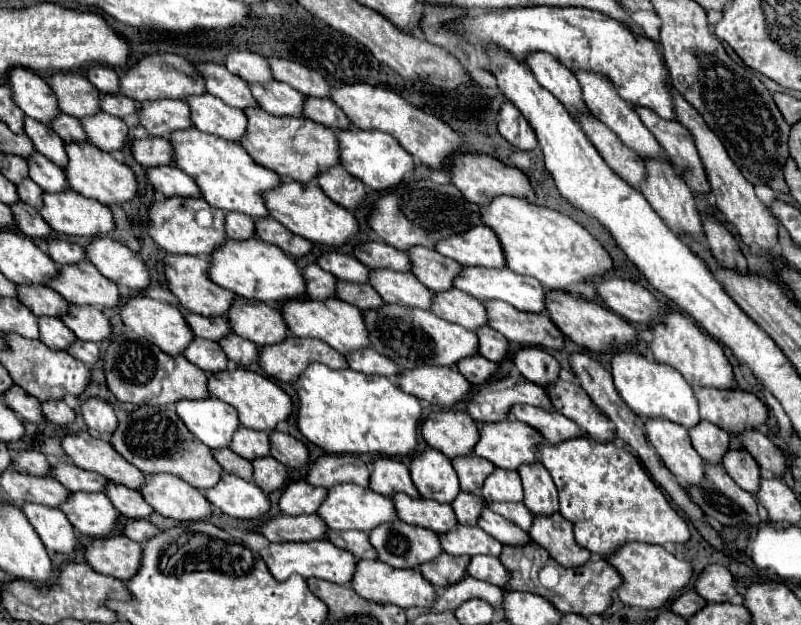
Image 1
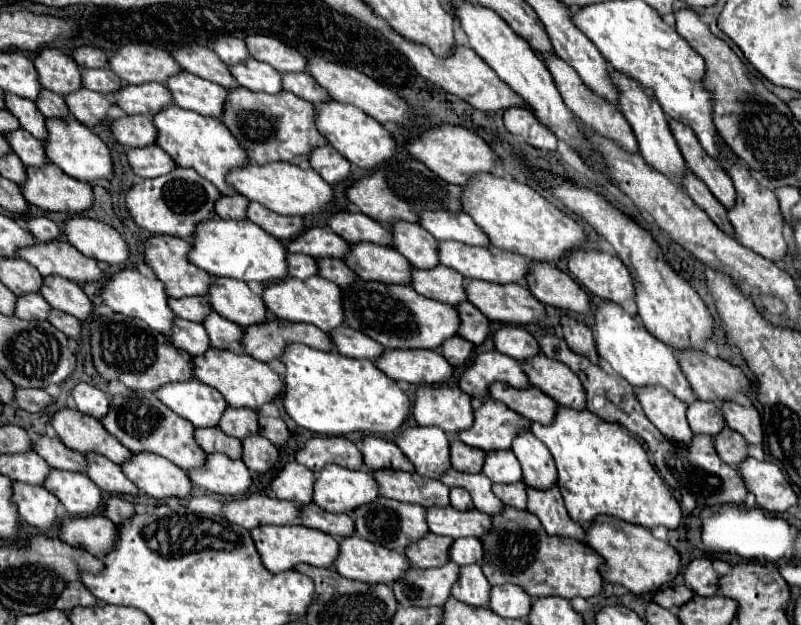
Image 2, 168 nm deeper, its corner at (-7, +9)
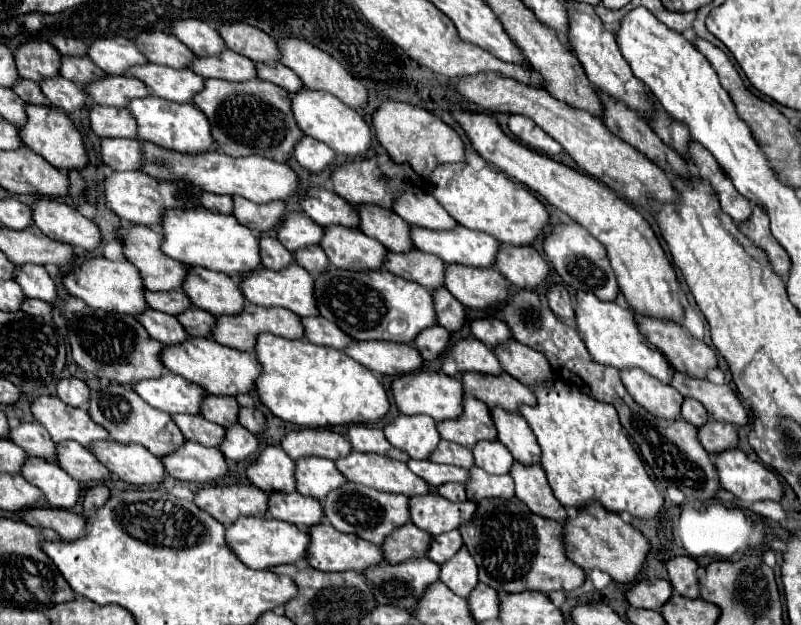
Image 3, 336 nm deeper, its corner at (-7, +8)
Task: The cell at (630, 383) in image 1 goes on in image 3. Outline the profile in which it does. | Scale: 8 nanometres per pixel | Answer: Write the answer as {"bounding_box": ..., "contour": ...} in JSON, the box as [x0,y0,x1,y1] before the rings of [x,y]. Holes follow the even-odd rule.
{"bounding_box":[577,292,673,384],"contour":[[[577,292],[577,328],[583,334],[585,346],[595,362],[613,366],[617,370],[631,370],[641,368],[643,372],[651,374],[663,384],[669,384],[673,380],[673,366],[667,362],[667,358],[639,332],[639,326],[635,322],[635,314],[629,308],[619,306],[617,302],[601,302],[595,294],[589,292]]]}

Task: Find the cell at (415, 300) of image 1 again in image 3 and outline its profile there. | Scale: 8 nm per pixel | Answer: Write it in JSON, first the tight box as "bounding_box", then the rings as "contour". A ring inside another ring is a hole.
{"bounding_box":[321,226,389,270],"contour":[[[345,226],[325,228],[321,248],[329,262],[341,270],[383,270],[389,252],[381,242],[361,234],[361,230]]]}

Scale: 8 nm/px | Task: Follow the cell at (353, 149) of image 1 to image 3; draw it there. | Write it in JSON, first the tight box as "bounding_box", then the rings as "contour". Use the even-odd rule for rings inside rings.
{"bounding_box":[291,88,373,158],"contour":[[[303,88],[301,92],[291,94],[291,102],[293,102],[293,114],[295,114],[299,128],[307,136],[333,148],[337,154],[345,158],[363,158],[367,150],[371,148],[373,134],[371,134],[369,124],[353,108],[345,106],[337,96],[329,92],[317,92],[317,90]]]}

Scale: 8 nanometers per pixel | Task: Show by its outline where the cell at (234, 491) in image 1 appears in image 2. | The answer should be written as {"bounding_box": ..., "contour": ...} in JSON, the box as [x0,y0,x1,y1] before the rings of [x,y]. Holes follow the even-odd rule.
{"bounding_box":[187,453,251,497],"contour":[[[207,453],[205,463],[189,469],[187,475],[201,489],[231,497],[243,495],[251,485],[251,473],[245,469],[245,463],[223,453]]]}

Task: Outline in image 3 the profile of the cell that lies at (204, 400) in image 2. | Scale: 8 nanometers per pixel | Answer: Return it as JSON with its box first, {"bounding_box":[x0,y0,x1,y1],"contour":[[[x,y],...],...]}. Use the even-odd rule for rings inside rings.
{"bounding_box":[133,372,205,414],"contour":[[[167,372],[157,380],[141,380],[133,390],[153,408],[167,414],[201,414],[205,390],[201,386]]]}

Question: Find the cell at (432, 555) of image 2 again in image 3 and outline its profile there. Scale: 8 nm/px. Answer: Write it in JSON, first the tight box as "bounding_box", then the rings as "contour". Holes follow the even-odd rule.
{"bounding_box":[383,522,433,564],"contour":[[[411,522],[395,530],[383,544],[385,560],[391,564],[401,564],[411,558],[423,558],[429,552],[433,536],[425,530],[419,530]]]}

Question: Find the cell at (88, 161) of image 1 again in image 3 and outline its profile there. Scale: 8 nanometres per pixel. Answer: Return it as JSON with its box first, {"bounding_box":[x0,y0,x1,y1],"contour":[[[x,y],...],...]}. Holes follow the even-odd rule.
{"bounding_box":[21,104,89,170],"contour":[[[29,104],[27,116],[29,116],[27,124],[21,128],[21,140],[25,142],[25,146],[29,146],[33,152],[43,156],[47,162],[51,162],[59,170],[83,170],[89,164],[83,136],[65,112],[59,112],[47,106]]]}

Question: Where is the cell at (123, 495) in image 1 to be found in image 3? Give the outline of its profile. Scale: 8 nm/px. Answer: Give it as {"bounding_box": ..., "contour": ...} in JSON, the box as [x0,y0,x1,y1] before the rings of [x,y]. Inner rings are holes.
{"bounding_box":[57,440,111,486],"contour":[[[71,440],[57,444],[57,464],[65,468],[69,476],[87,486],[111,480],[109,470],[105,470],[105,466],[97,462],[95,454],[91,454],[89,448]]]}

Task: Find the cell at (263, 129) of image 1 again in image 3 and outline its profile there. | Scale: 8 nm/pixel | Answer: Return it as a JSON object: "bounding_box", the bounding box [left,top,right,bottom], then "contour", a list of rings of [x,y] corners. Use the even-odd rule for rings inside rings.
{"bounding_box":[193,78,305,162],"contour":[[[209,78],[193,102],[209,118],[219,150],[229,156],[257,154],[275,162],[287,162],[293,156],[293,146],[305,136],[293,118],[291,94],[265,80],[225,82]]]}

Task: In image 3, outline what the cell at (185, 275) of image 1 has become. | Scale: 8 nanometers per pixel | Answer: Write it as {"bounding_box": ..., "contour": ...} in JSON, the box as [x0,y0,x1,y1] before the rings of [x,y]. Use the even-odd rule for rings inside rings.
{"bounding_box":[119,226,187,292],"contour":[[[133,226],[129,230],[121,228],[119,238],[123,240],[127,260],[139,268],[147,290],[169,292],[183,286],[187,268],[161,252],[161,232],[147,226]]]}

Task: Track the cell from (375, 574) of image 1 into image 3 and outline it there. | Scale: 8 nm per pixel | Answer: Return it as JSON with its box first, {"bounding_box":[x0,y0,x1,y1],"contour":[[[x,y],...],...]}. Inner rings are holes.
{"bounding_box":[307,522,383,572],"contour":[[[327,522],[309,528],[309,534],[311,534],[311,544],[307,550],[307,562],[321,572],[345,572],[345,570],[365,572],[365,570],[379,566],[383,562],[383,550],[379,546],[373,546],[371,542],[357,538],[355,534],[337,532]]]}

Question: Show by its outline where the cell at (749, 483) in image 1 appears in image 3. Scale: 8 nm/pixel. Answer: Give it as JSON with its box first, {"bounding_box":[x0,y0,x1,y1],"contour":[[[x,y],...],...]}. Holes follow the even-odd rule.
{"bounding_box":[699,420,739,456],"contour":[[[709,420],[705,426],[699,428],[699,440],[701,440],[703,448],[711,456],[715,456],[715,454],[723,452],[725,448],[737,448],[739,436],[737,436],[737,430],[733,430],[733,428],[735,428],[733,424]]]}

